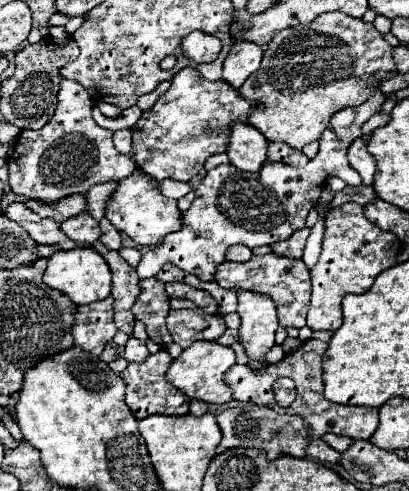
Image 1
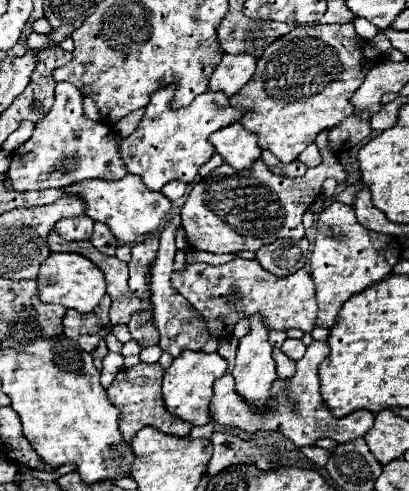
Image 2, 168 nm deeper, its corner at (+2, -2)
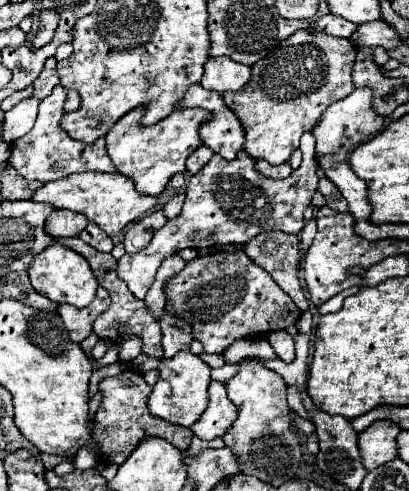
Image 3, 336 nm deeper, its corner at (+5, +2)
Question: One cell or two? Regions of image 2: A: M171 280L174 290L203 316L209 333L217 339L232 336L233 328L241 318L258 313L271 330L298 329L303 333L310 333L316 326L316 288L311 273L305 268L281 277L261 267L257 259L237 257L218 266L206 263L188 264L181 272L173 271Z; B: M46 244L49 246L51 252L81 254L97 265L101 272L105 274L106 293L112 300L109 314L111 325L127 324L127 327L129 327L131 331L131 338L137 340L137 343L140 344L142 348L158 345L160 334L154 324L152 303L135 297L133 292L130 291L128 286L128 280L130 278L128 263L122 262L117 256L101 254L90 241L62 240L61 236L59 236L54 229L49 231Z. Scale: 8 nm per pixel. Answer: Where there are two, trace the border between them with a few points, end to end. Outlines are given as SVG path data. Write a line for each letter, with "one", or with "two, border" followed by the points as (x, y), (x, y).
A: one
B: two, border (151, 309), (145, 308), (134, 311), (127, 323)

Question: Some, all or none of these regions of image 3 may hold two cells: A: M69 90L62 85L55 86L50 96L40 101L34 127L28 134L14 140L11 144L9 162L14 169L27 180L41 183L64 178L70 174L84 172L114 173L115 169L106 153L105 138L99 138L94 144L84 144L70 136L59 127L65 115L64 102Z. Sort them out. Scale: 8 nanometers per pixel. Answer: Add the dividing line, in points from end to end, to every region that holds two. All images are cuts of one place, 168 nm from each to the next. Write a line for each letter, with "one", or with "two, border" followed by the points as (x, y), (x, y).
A: one

